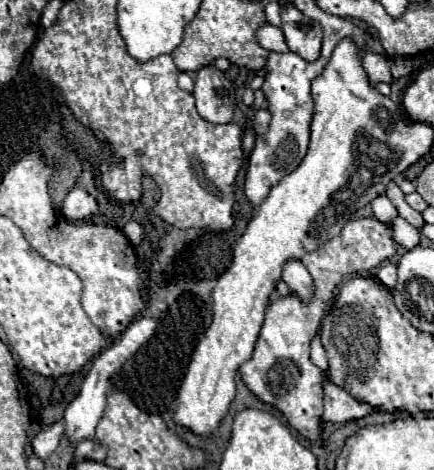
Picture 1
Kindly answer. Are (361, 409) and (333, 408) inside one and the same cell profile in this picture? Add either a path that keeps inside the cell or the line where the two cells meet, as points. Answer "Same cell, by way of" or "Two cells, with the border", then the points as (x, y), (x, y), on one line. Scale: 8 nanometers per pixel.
Same cell, by way of (347, 412)

